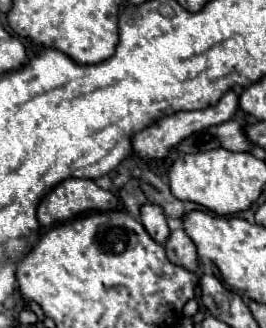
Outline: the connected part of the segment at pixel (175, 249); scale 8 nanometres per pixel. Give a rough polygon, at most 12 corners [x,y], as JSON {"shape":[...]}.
{"shape":[[183,229],[169,235],[169,261],[191,273],[199,271],[197,251]]}

